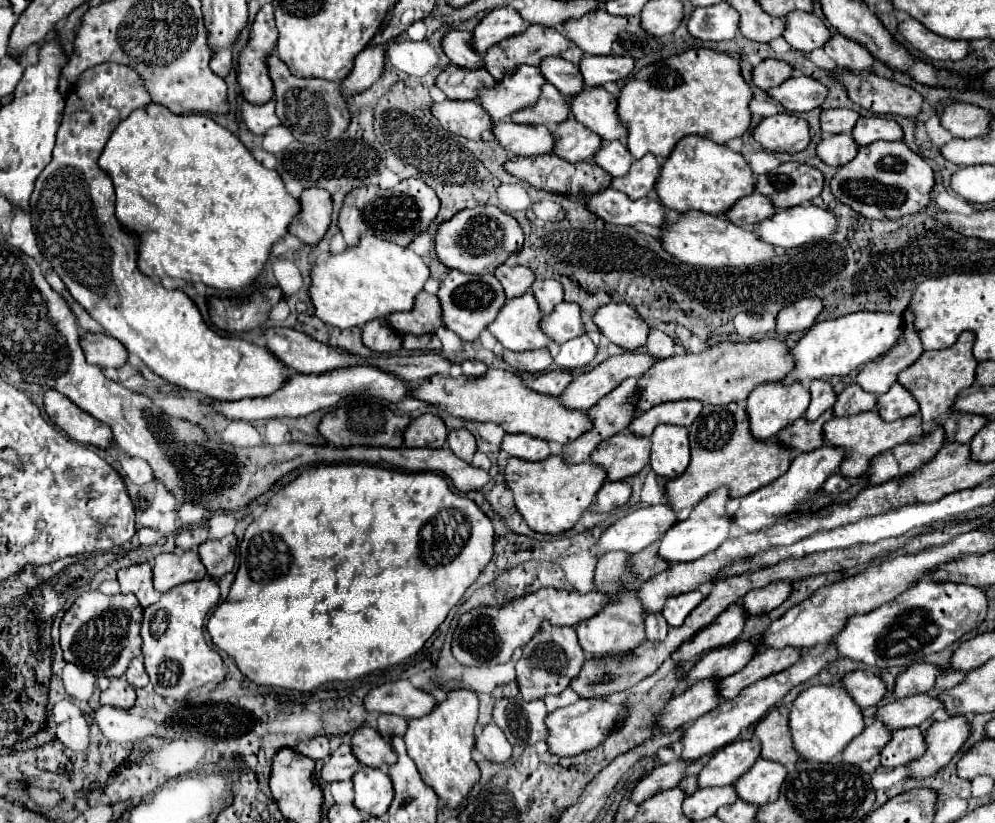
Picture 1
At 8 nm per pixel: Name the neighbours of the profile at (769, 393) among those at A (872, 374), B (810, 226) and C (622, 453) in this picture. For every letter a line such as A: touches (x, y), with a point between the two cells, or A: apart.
A: apart
B: apart
C: apart

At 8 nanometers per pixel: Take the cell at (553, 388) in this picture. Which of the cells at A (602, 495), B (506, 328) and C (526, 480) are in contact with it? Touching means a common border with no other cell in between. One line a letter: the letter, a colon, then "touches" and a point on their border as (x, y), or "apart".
A: apart
B: apart
C: apart

